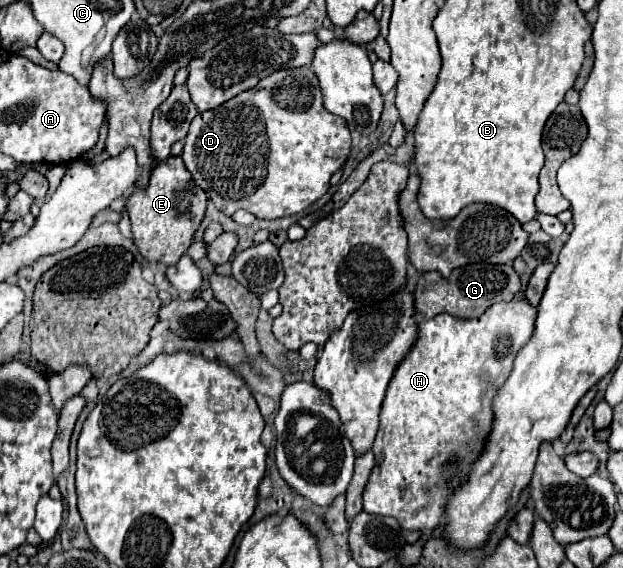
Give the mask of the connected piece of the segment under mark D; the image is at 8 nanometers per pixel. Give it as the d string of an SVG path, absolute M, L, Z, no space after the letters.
M298 67L298 69L280 69L274 71L272 75L268 75L266 79L262 79L258 83L258 87L250 89L250 91L242 91L242 95L236 95L234 99L230 99L230 103L222 103L222 107L216 107L214 111L206 111L206 113L198 113L196 119L190 123L186 141L184 141L184 151L182 151L182 159L186 163L186 169L192 173L194 181L208 193L208 199L214 201L214 205L226 213L226 215L234 215L238 209L246 209L250 213L254 213L258 219L278 219L284 215L294 215L304 211L308 205L312 205L314 201L318 201L330 187L330 177L346 163L348 155L350 155L350 147L352 147L352 139L350 139L350 131L346 127L346 121L342 117L332 115L330 111L326 111L322 107L322 93L318 87L318 79L314 75L314 71L310 67Z

